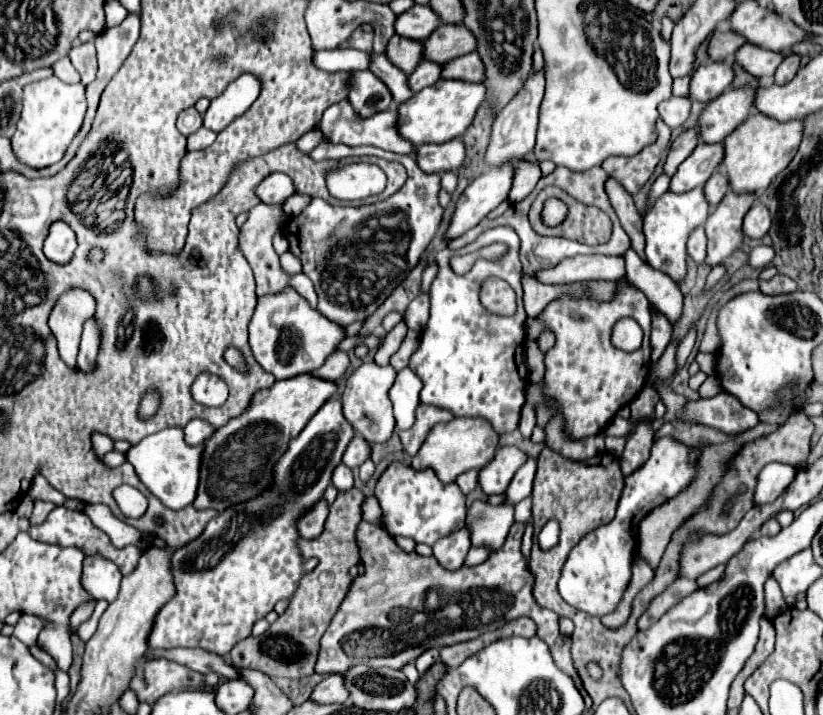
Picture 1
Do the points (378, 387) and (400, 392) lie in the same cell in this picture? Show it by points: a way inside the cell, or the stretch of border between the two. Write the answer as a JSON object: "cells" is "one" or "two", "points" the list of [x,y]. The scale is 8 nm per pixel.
{"cells":"two","points":[[395,433],[396,421],[394,420],[393,406],[388,392],[392,387],[393,381],[396,379],[397,371]]}

